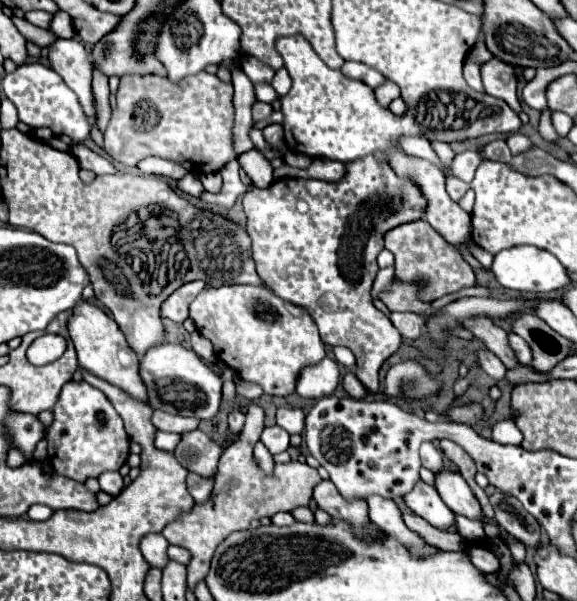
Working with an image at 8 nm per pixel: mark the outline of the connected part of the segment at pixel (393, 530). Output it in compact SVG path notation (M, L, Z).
M373 494L371 498L367 498L367 506L369 506L369 520L373 524L377 524L383 532L395 536L399 542L403 542L413 554L433 554L437 548L429 546L423 542L423 538L419 538L417 534L413 534L401 518L399 508L395 506L393 500L387 498L379 498L377 494Z

